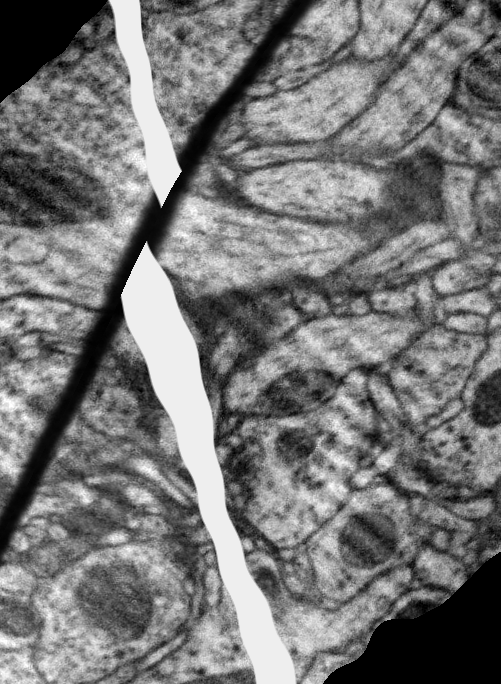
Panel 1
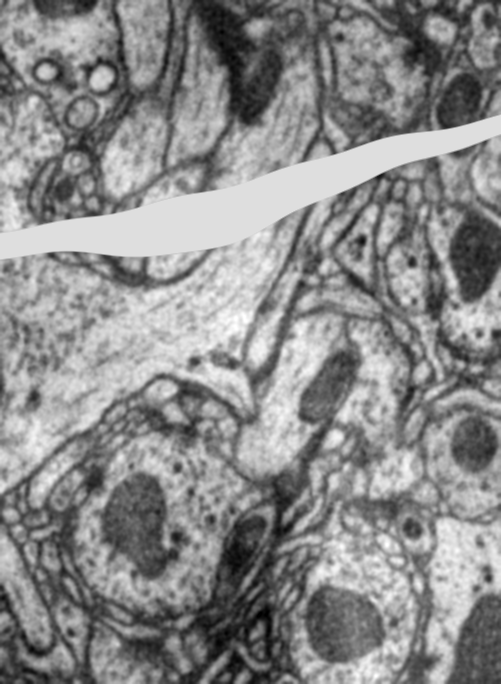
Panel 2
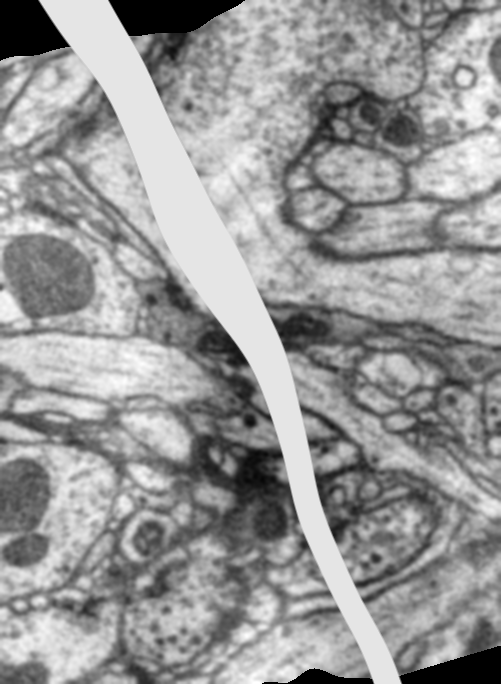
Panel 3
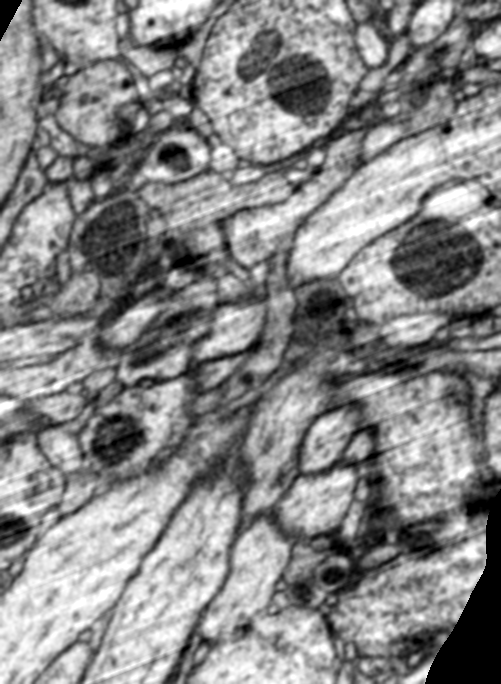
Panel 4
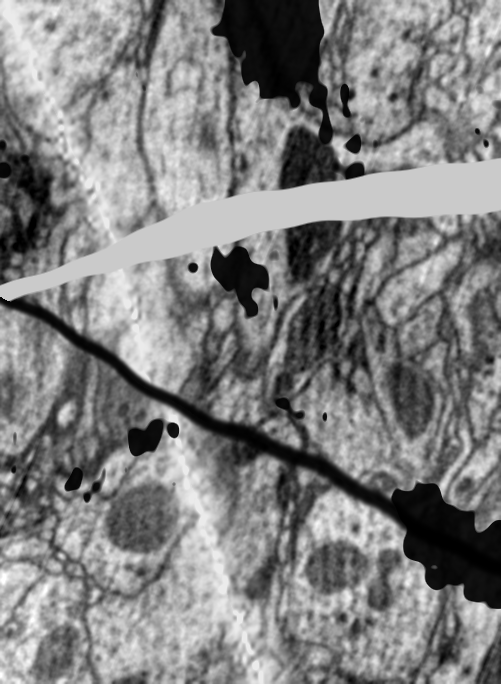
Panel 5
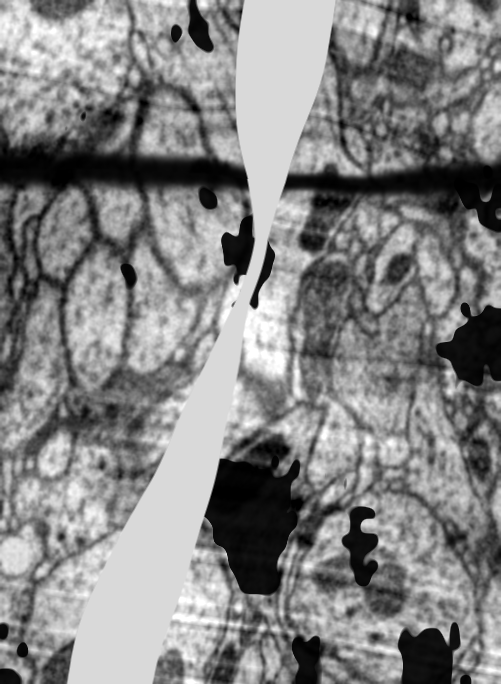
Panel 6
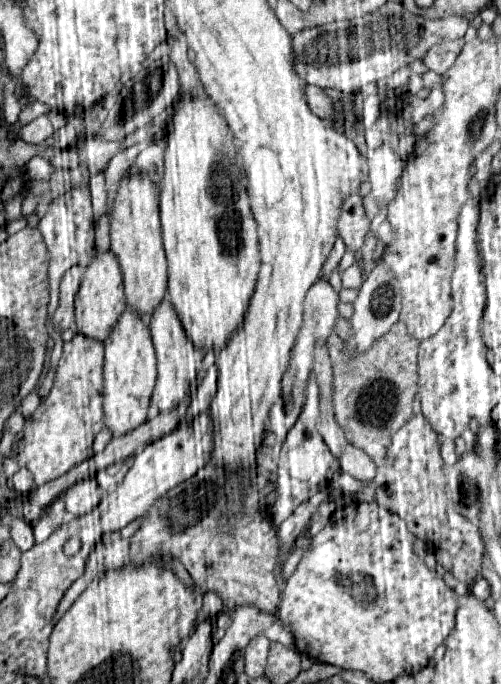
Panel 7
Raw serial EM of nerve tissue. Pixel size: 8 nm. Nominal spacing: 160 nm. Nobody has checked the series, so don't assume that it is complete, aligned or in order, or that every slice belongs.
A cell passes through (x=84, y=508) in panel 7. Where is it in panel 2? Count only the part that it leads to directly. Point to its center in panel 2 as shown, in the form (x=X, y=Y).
(x=163, y=390)

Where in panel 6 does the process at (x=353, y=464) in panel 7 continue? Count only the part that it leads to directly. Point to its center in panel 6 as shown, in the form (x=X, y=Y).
(x=391, y=451)

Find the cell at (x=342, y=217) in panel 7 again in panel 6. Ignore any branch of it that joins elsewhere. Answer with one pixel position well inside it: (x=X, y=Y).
(x=369, y=205)

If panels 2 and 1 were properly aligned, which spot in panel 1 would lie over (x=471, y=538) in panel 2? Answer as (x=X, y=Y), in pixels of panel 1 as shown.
(x=309, y=611)

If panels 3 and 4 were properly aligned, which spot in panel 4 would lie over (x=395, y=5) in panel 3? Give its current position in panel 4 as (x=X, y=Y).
(x=395, y=663)

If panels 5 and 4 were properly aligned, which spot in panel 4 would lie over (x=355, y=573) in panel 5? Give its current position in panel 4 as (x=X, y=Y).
(x=283, y=76)

